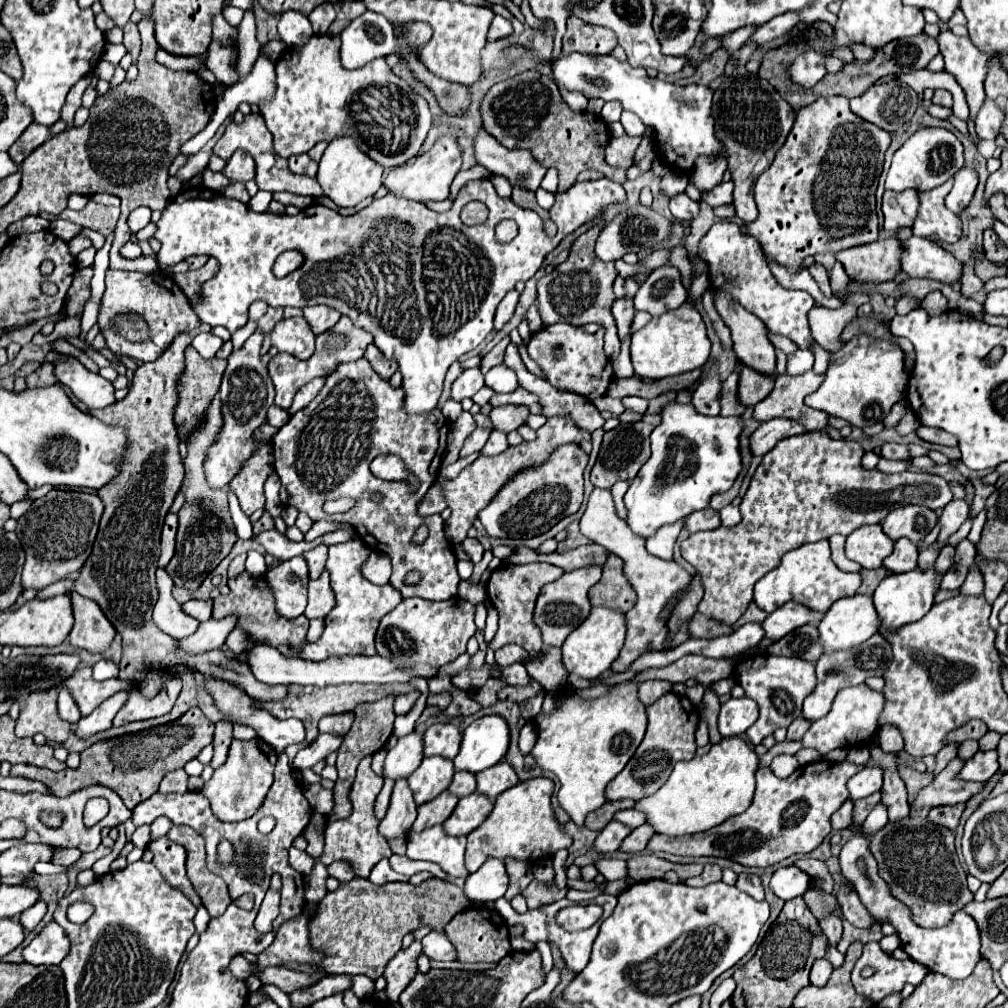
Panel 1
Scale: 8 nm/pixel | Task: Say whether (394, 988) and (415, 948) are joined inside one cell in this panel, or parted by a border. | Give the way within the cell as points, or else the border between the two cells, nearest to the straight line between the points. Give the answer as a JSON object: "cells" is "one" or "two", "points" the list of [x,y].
{"cells":"one","points":[[403,969]]}

